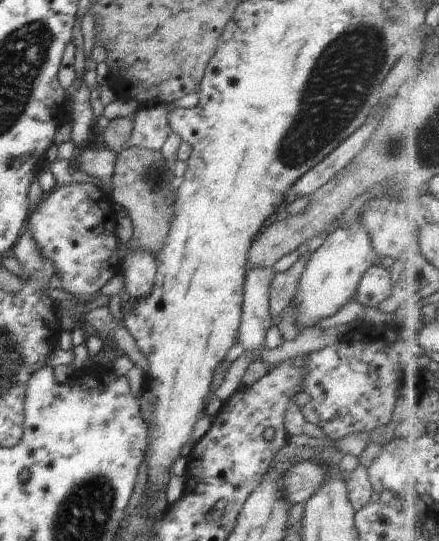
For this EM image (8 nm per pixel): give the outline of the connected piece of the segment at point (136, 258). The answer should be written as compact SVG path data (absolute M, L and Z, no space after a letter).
M143 249L130 252L123 259L126 300L131 301L146 297L151 292L155 282L155 259Z

